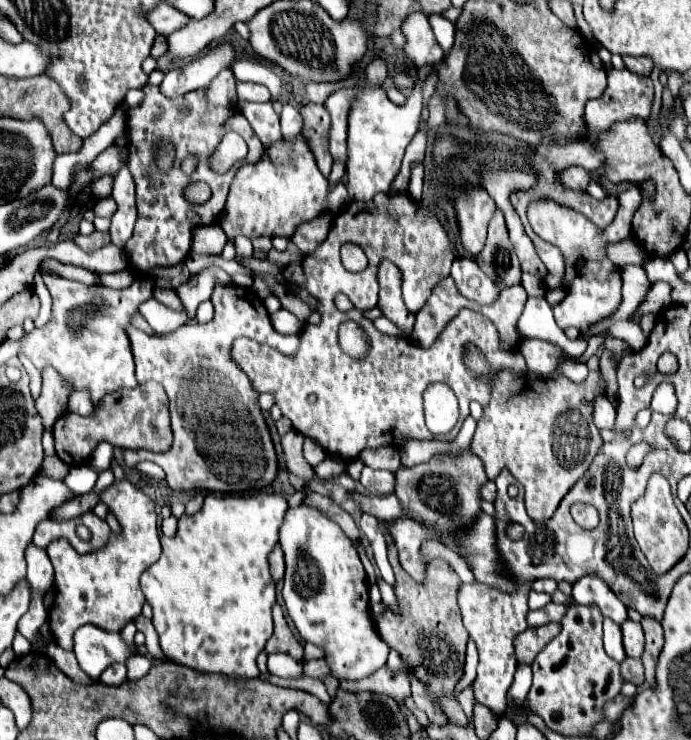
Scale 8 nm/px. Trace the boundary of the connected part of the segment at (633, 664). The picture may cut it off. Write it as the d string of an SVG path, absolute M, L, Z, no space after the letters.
M626 657L622 661L622 677L634 685L642 685L644 683L644 665L640 659L630 659Z

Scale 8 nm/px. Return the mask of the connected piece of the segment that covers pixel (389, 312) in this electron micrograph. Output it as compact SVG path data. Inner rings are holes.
M382 261L378 269L378 283L380 283L380 295L378 295L378 307L386 319L392 323L412 329L414 315L408 313L404 301L402 301L402 273L392 261Z

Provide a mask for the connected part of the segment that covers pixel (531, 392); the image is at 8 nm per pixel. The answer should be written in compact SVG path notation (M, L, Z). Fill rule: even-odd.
M498 373L498 381L492 387L492 399L484 407L484 419L478 421L470 449L474 455L482 459L490 479L496 479L500 469L506 467L524 485L526 511L538 523L554 515L562 497L588 471L598 447L602 445L600 433L592 421L592 407L590 407L592 399L598 393L600 393L598 373L594 375L590 373L582 383L574 383L568 377L544 381L544 379L516 377L512 373Z

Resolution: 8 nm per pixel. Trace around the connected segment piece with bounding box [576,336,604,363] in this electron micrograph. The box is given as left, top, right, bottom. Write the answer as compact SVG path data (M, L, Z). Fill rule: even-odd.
M593 336L589 339L588 347L585 353L582 355L582 359L577 359L579 363L585 363L595 352L598 350L600 346L604 345L604 338L601 336Z

